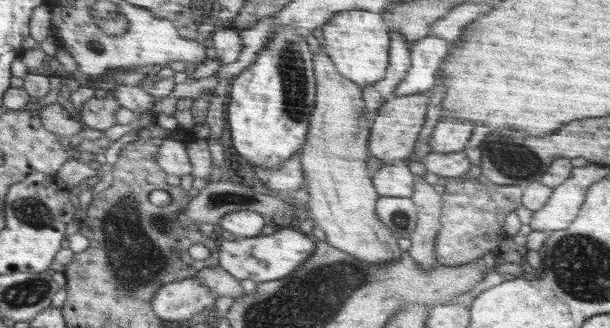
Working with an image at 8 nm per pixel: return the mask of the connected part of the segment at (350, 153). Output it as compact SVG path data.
M325 47L316 52L316 75L320 77L320 105L316 106L316 121L312 121L312 141L308 141L308 149L300 152L301 166L303 167L304 187L309 193L309 217L317 223L326 234L326 243L336 246L352 254L367 264L387 264L403 255L404 251L398 248L397 238L376 213L376 204L380 195L375 189L374 180L367 167L367 159L371 156L370 137L371 126L367 119L366 101L363 100L363 90L356 82L350 81L334 69L335 63L328 58Z

